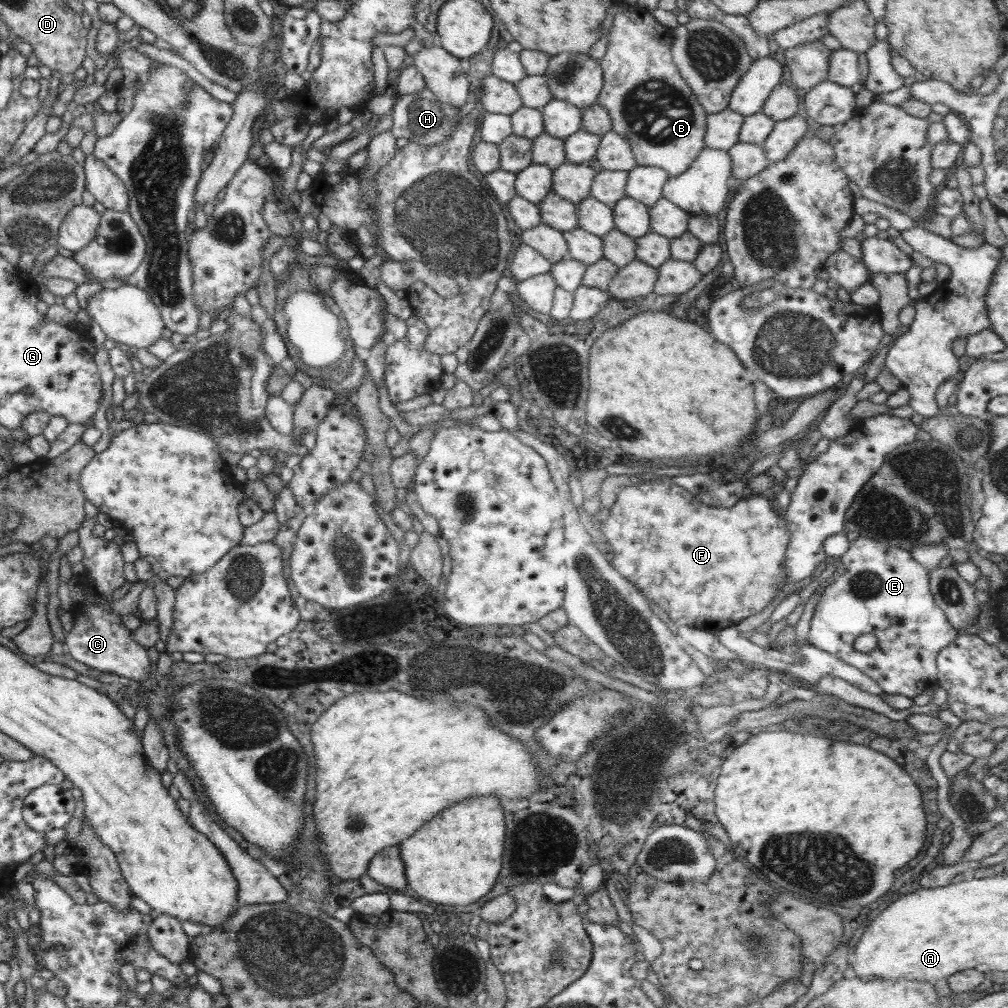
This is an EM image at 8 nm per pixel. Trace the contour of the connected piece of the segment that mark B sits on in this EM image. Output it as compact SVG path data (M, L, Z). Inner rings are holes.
M633 4L621 9L613 16L606 53L598 60L603 70L603 87L597 98L597 103L611 116L612 130L630 143L637 164L663 168L670 177L686 172L698 153L706 147L707 129L707 112L674 64L672 41L673 29L658 23L646 7Z

